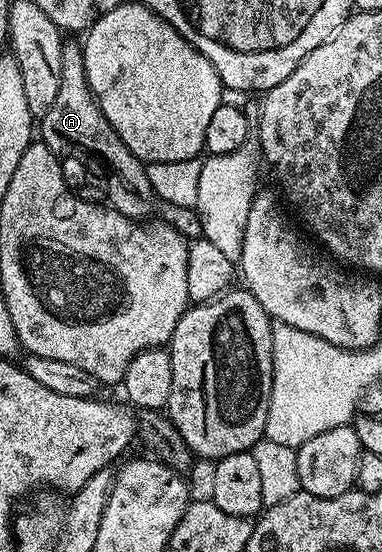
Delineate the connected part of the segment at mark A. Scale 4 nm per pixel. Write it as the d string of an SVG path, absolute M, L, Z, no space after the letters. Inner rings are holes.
M63 43L60 54L60 86L56 102L52 102L48 114L40 117L40 140L59 158L71 156L74 160L91 164L106 187L105 199L117 212L135 222L147 219L145 216L156 205L156 197L149 184L146 164L138 160L136 154L128 150L128 146L124 146L120 134L112 130L108 118L104 118L100 106L94 101L88 78L84 74L81 43Z

